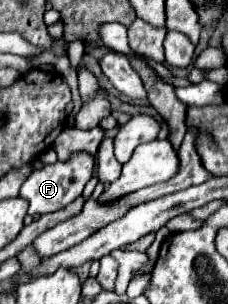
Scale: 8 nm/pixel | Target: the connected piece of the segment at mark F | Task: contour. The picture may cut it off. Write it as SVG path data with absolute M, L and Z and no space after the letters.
M75 151L71 153L67 161L55 161L51 165L43 165L41 169L35 169L23 183L19 195L29 201L31 217L53 213L67 207L71 201L75 201L83 193L83 187L93 177L93 171L95 171L95 157L87 151Z

